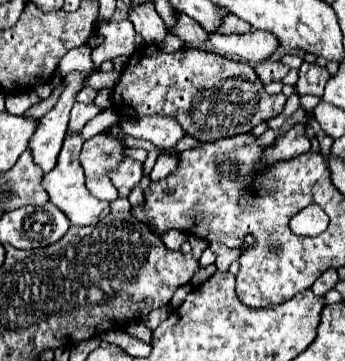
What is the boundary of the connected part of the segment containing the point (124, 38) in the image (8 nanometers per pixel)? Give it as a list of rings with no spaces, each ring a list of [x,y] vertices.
[[[103,21],[99,31],[99,35],[103,35],[103,43],[99,47],[93,49],[93,63],[95,69],[99,69],[99,65],[103,61],[111,61],[119,55],[131,55],[135,49],[135,31],[131,27],[131,21]]]

